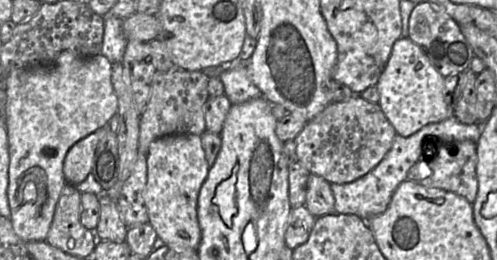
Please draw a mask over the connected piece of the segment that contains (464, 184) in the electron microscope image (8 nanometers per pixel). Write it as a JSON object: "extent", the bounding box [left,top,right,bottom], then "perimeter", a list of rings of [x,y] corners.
{"extent":[407,140,478,204],"perimeter":[[[464,140],[450,145],[440,145],[436,146],[432,153],[424,154],[425,156],[409,169],[407,179],[416,181],[426,188],[439,188],[456,193],[473,204],[478,193],[476,143]]]}

